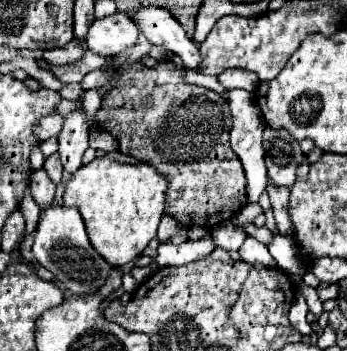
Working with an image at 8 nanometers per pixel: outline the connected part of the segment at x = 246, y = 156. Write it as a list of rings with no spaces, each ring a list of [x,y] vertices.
[[[230,90],[228,92],[228,104],[232,112],[232,130],[230,130],[230,146],[238,160],[244,166],[246,174],[246,198],[248,204],[258,202],[260,194],[266,190],[266,164],[264,164],[264,148],[262,148],[262,130],[266,122],[262,120],[262,112],[258,108],[256,98],[250,92],[244,90]]]

